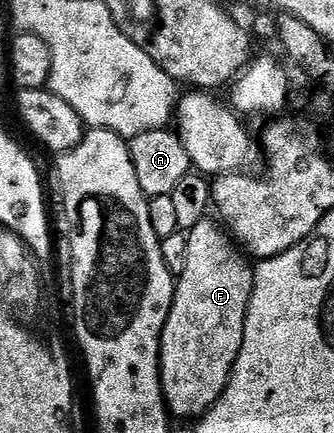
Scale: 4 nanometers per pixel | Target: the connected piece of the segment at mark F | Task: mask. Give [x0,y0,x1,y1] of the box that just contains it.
[160,222,256,416]

